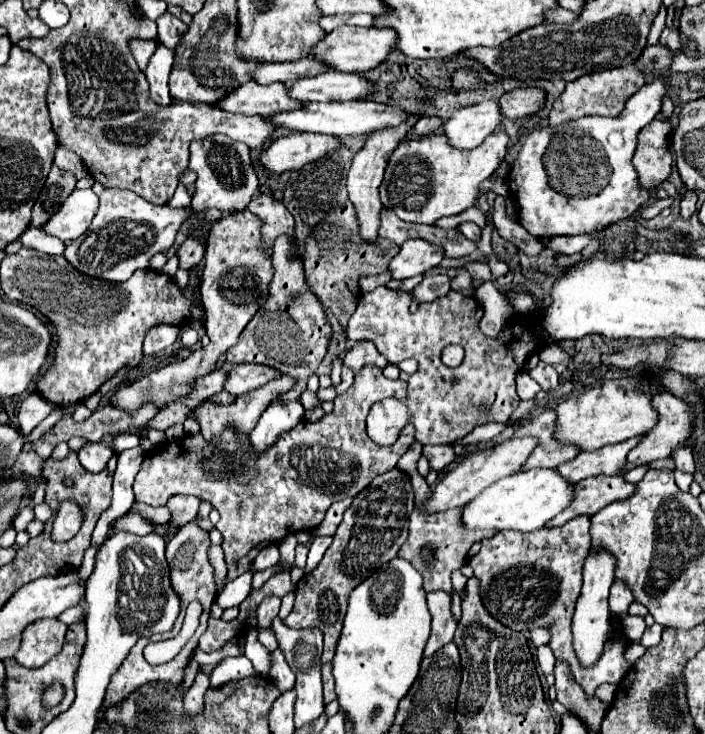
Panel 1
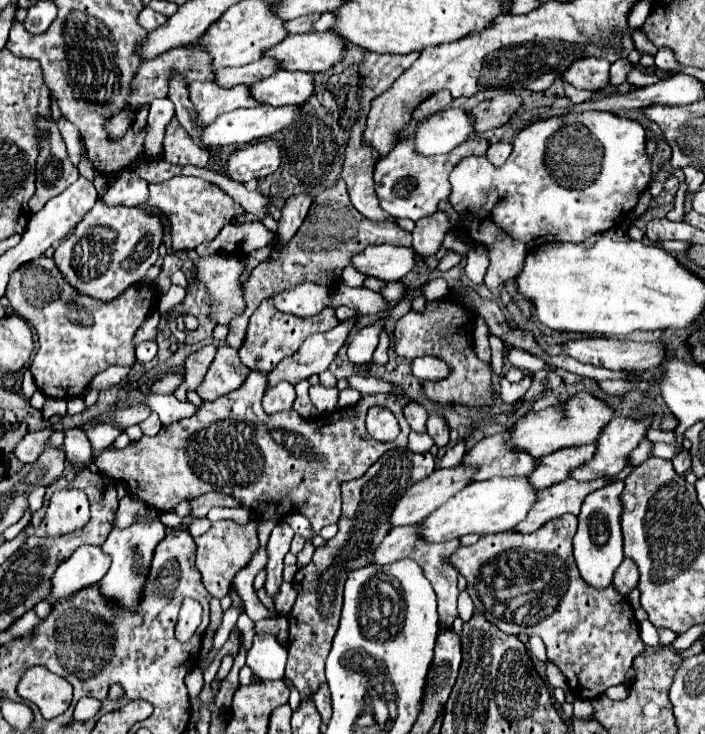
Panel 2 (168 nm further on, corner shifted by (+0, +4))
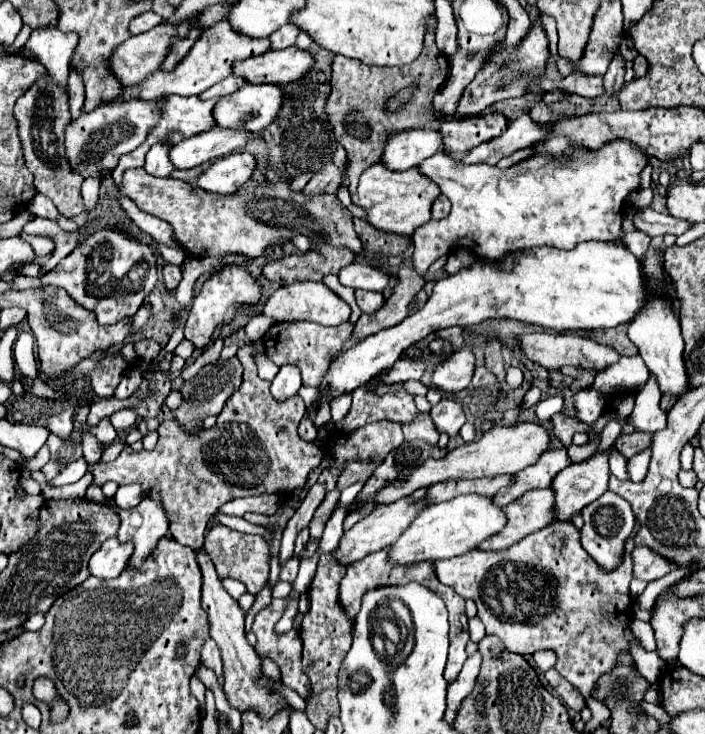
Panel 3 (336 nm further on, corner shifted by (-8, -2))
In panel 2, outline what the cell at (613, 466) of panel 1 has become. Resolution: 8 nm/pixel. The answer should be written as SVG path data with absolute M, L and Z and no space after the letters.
M596 444L558 450L556 454L548 454L540 458L536 472L532 472L528 478L536 482L538 490L544 490L548 486L554 486L570 478L576 468L580 468L582 464L588 464L594 458L594 452L596 452Z

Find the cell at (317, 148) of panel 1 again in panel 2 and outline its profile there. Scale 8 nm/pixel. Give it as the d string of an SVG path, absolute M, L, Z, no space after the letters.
M262 140L248 144L230 156L224 166L228 178L238 182L248 182L252 178L266 178L282 162L282 146L278 140Z

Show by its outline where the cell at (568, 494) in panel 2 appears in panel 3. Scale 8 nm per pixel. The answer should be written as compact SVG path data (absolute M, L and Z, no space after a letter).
M532 490L514 500L512 504L504 506L502 512L506 514L506 526L490 536L488 540L480 542L480 550L504 550L514 542L522 540L534 530L548 526L548 508L552 506L552 494L548 490Z

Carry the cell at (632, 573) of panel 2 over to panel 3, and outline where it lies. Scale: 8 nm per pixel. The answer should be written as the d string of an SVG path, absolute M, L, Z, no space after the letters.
M638 546L632 552L632 560L634 560L634 578L652 582L658 580L662 576L666 576L668 572L678 570L678 564L660 556L658 552L646 548L646 546Z

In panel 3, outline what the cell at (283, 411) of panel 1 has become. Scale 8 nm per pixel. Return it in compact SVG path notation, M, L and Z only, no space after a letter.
M286 364L280 368L280 372L274 376L272 380L272 386L270 386L270 392L276 400L286 400L290 396L294 396L302 386L302 380L300 380L300 370L292 364Z

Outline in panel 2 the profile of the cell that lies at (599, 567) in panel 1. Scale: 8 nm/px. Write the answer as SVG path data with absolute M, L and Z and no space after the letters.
M614 480L612 484L588 494L584 500L582 512L578 516L578 532L574 536L574 558L576 566L586 584L596 590L604 590L612 584L612 576L616 568L622 564L622 532L620 532L620 492L624 490L622 480Z

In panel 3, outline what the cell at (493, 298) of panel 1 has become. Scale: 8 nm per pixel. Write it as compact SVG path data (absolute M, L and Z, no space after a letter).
M550 140L548 144L536 146L538 154L510 166L506 170L500 170L496 166L486 164L472 164L464 166L458 160L450 160L444 152L438 152L430 156L428 160L422 160L416 168L420 174L430 178L438 184L440 192L450 198L452 212L438 222L428 222L420 226L414 234L414 268L422 276L434 264L436 258L442 254L450 254L456 248L468 248L480 258L488 260L500 260L504 254L520 248L534 248L534 246L552 246L552 248L574 248L578 242L594 240L594 242L610 242L620 244L626 250L630 250L634 256L642 256L648 246L650 238L646 234L636 232L624 232L622 230L622 208L628 194L640 188L640 172L646 166L648 158L640 148L634 144L628 144L628 140L614 140L612 144L606 144L600 148L600 152L576 152L576 148L568 148L564 140Z

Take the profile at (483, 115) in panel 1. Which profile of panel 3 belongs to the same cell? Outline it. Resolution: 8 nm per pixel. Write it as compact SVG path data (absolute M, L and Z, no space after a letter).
M408 130L388 136L380 164L388 170L408 170L420 160L440 152L442 136L438 130Z

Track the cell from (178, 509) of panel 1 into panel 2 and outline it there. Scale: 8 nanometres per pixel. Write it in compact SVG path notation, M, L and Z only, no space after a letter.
M220 492L202 494L202 496L198 496L198 498L188 500L188 504L190 504L190 508L192 508L190 518L204 518L204 516L208 514L208 510L214 508L214 506L238 508L238 502L236 502L232 496L226 496L226 494L220 494Z

